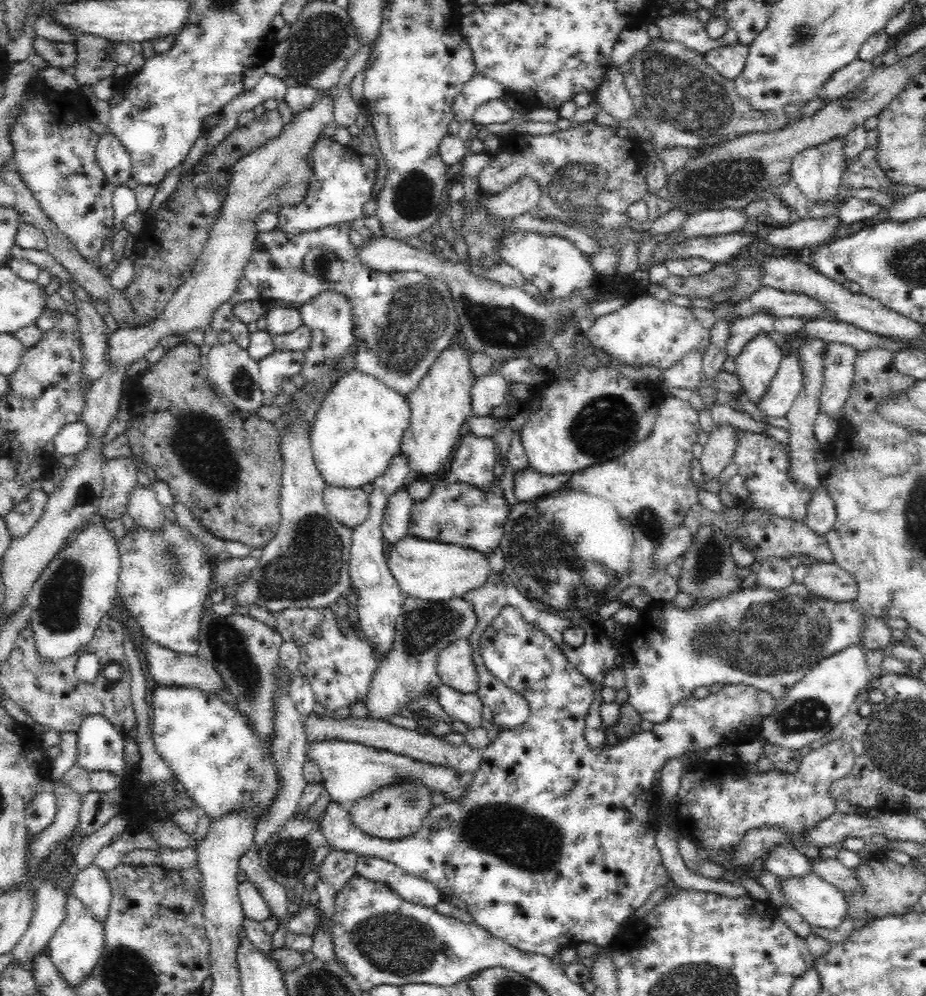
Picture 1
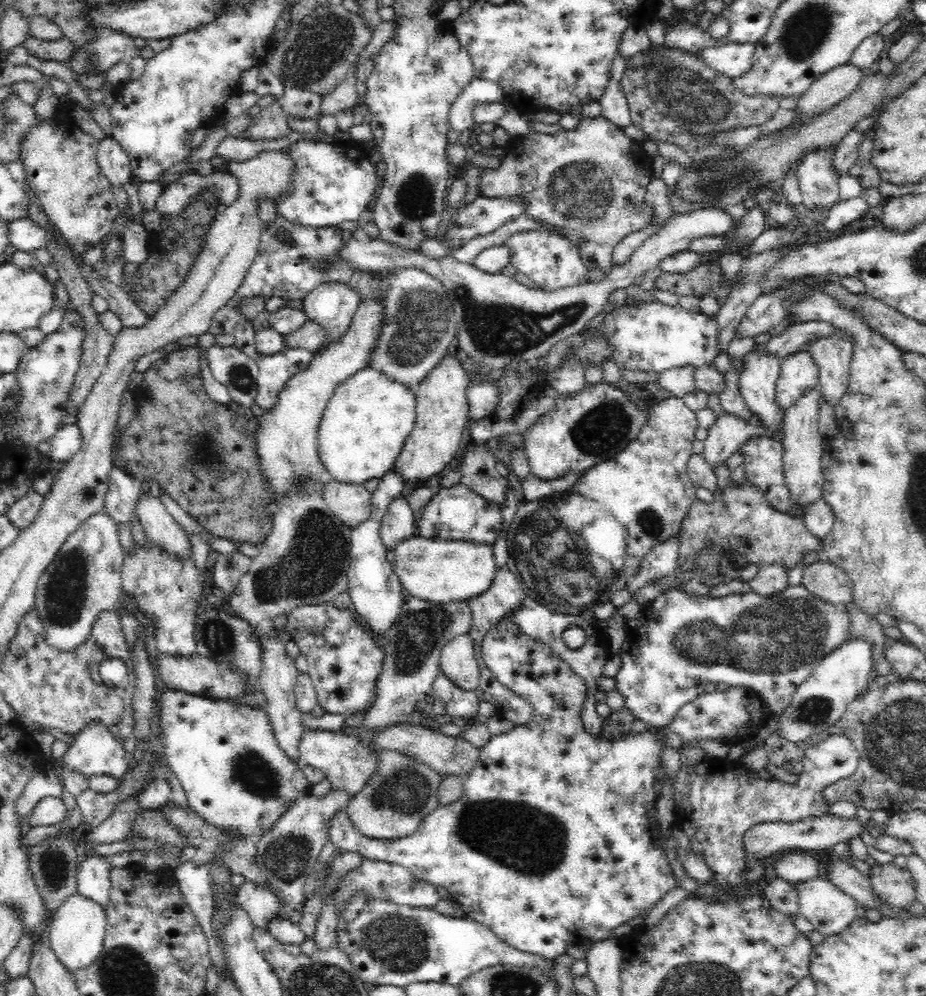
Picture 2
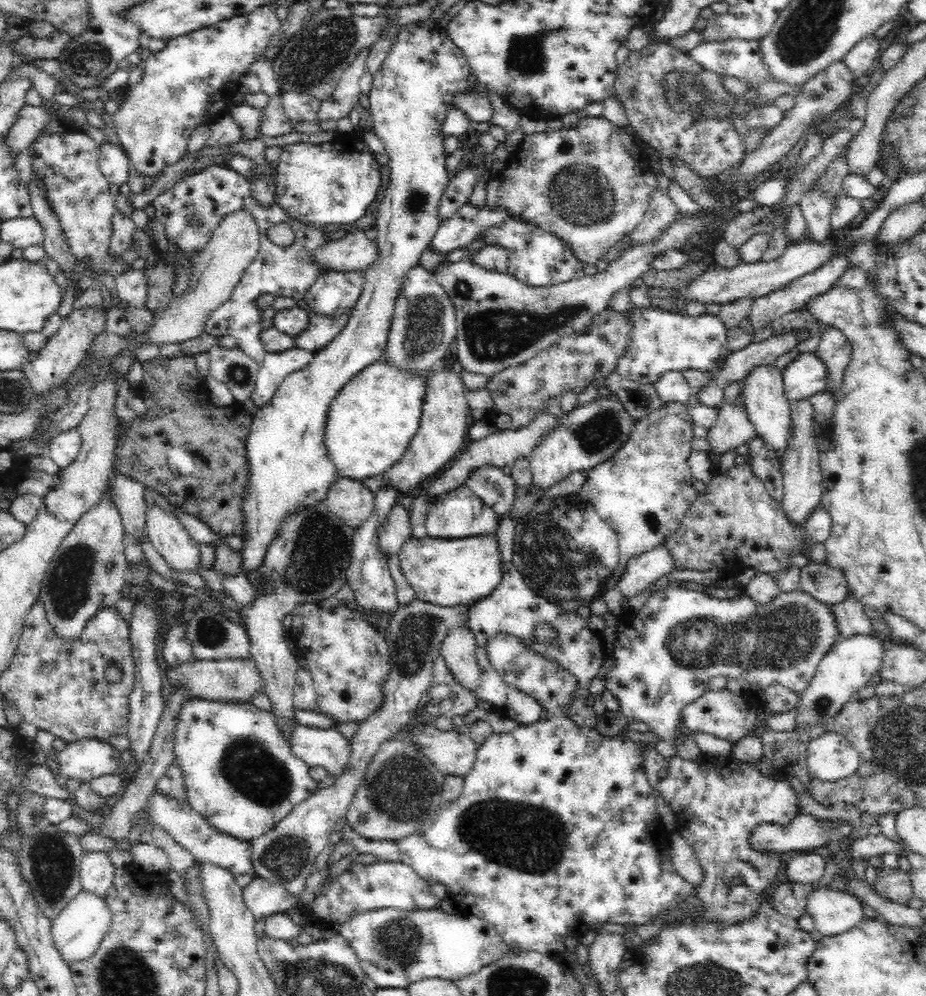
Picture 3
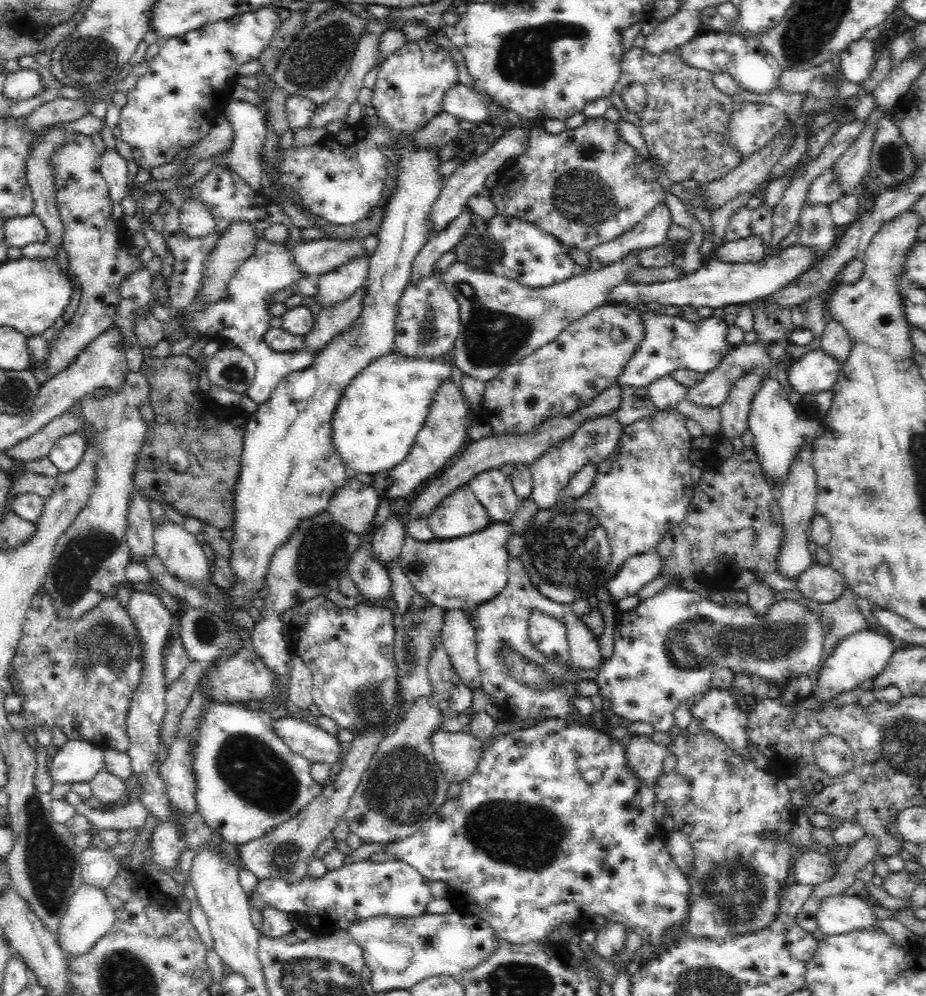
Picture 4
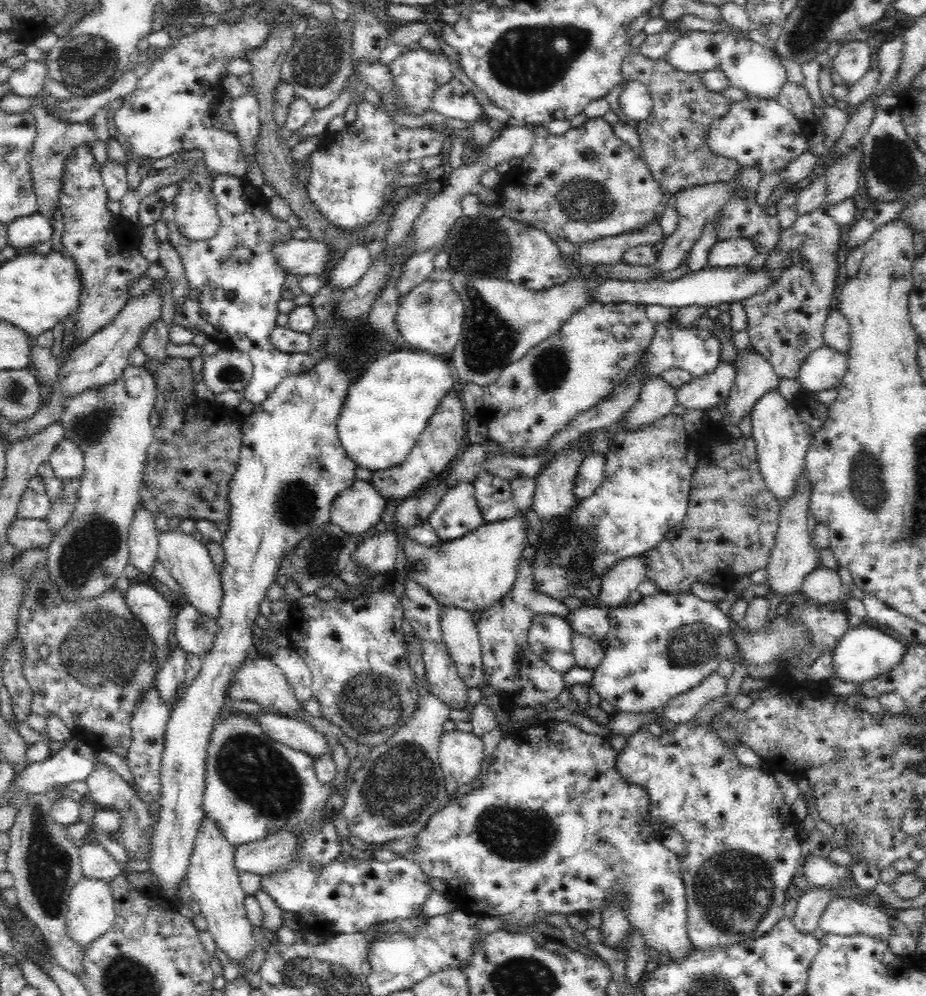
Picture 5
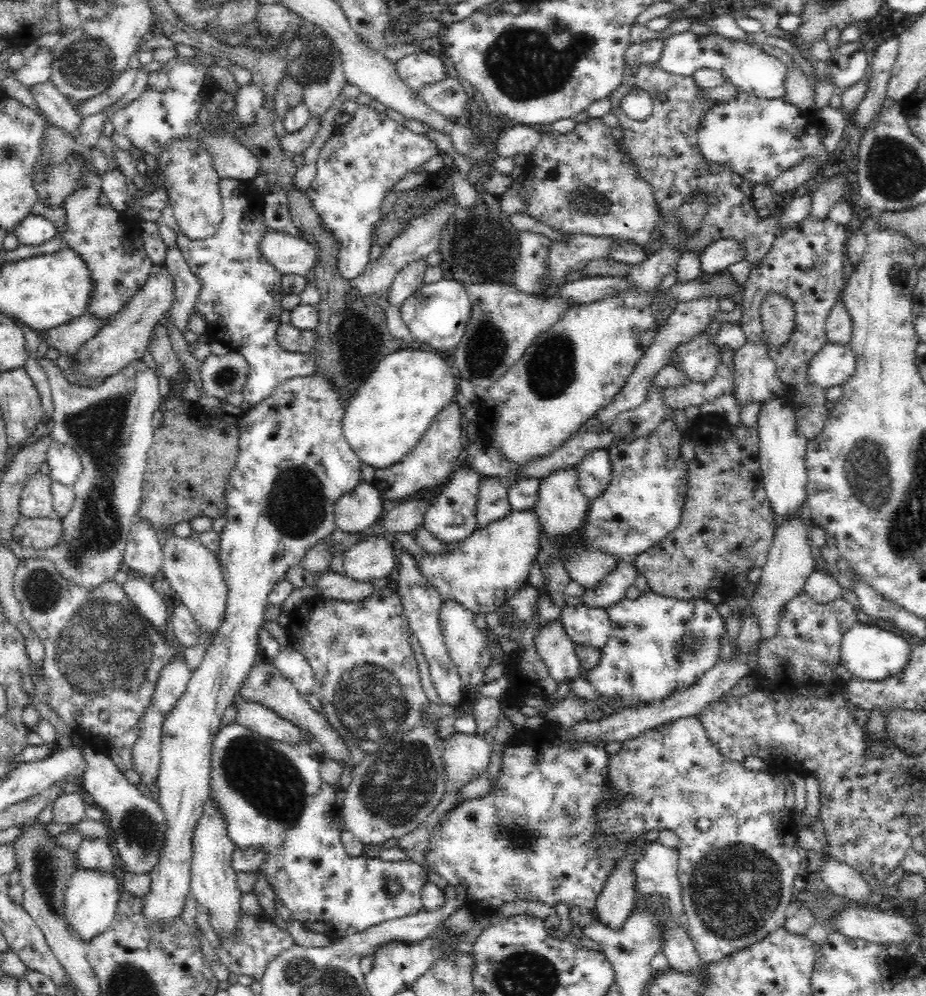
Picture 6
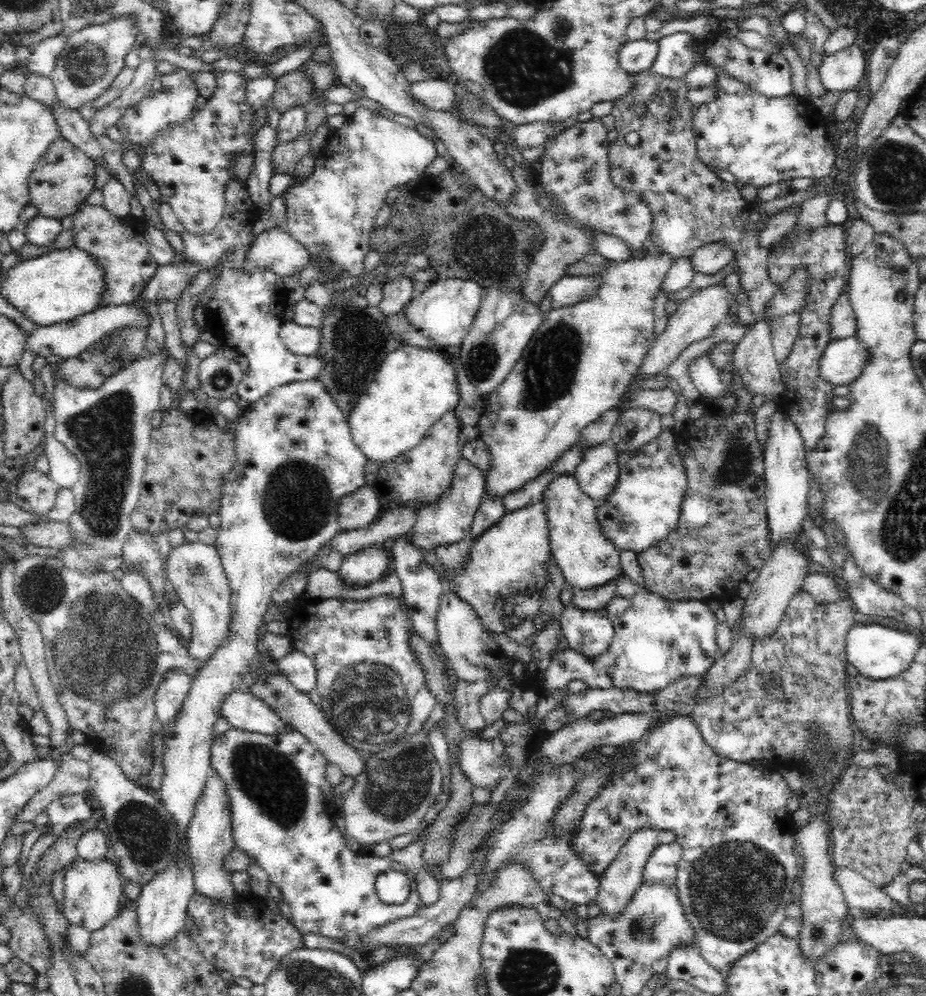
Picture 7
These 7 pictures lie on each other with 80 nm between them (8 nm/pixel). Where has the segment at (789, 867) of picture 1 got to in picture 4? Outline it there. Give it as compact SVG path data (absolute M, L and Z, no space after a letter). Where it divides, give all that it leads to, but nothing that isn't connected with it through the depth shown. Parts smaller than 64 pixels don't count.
M805 849L795 860L792 878L800 885L818 886L828 882L836 875L836 868L830 861L830 855Z

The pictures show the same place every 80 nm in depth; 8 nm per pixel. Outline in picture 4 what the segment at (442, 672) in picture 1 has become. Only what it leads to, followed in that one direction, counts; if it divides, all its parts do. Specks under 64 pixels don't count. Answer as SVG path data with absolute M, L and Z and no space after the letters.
M462 609L446 610L441 622L442 644L460 681L471 690L481 687L476 629Z

